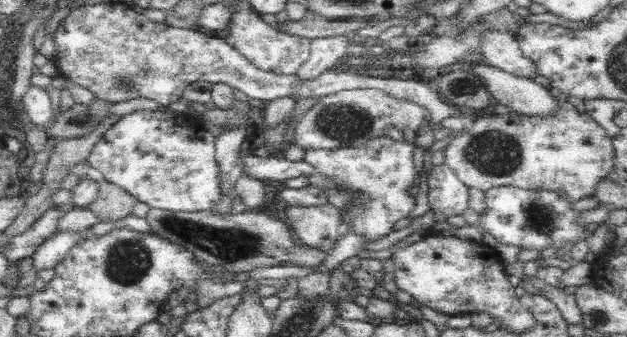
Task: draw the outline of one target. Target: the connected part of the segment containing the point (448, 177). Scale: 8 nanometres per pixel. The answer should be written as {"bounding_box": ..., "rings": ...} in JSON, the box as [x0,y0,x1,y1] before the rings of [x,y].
{"bounding_box":[428,163,469,222],"rings":[[[445,163],[433,167],[428,185],[429,206],[436,212],[438,222],[469,209],[469,188]]]}

